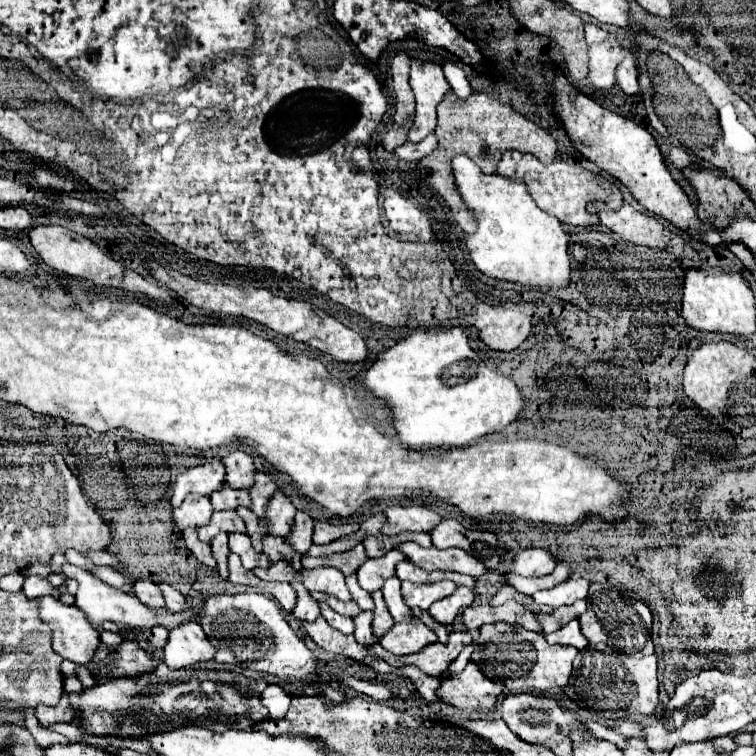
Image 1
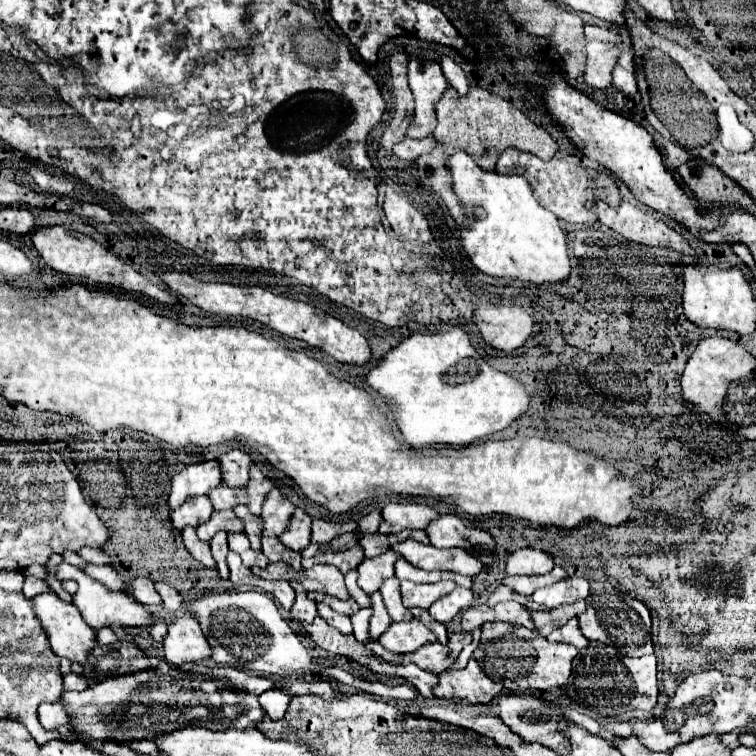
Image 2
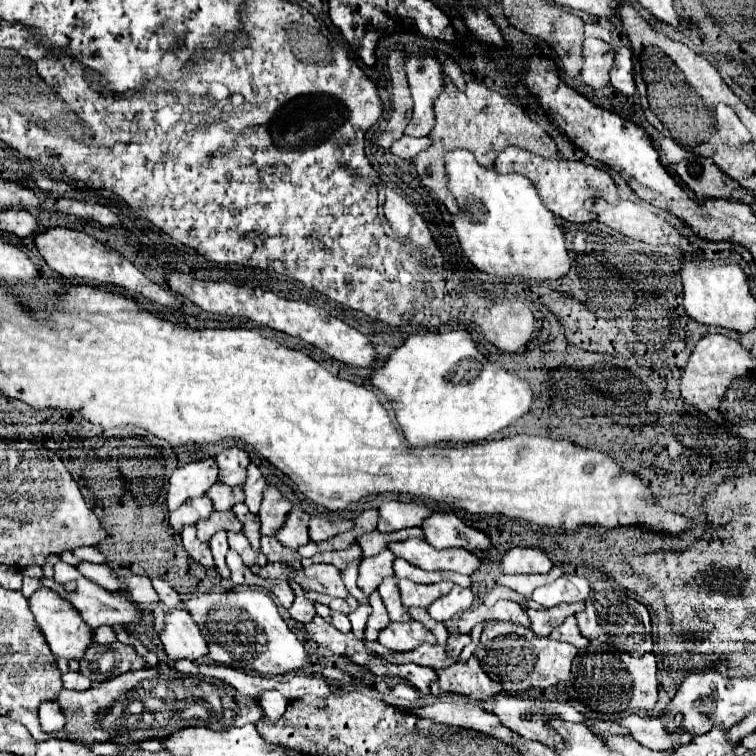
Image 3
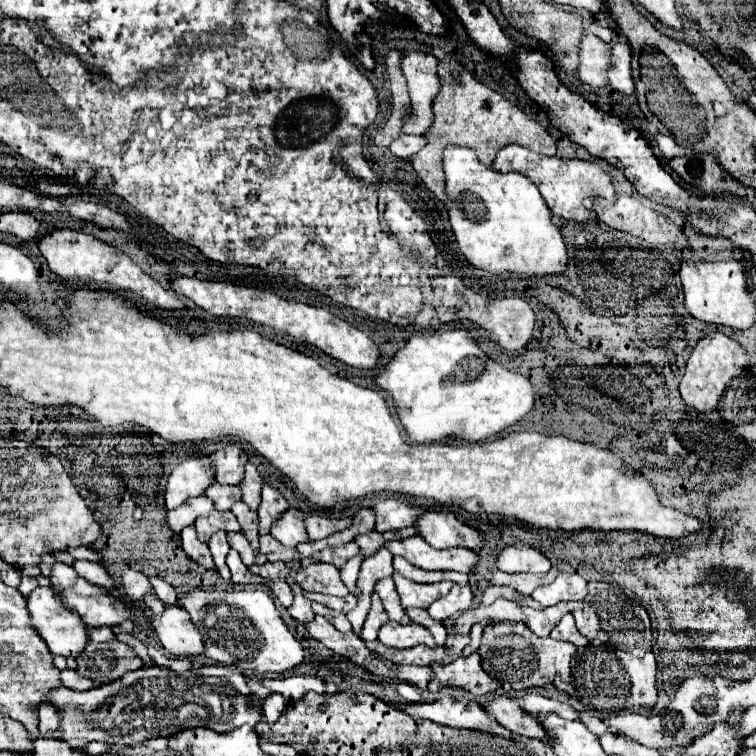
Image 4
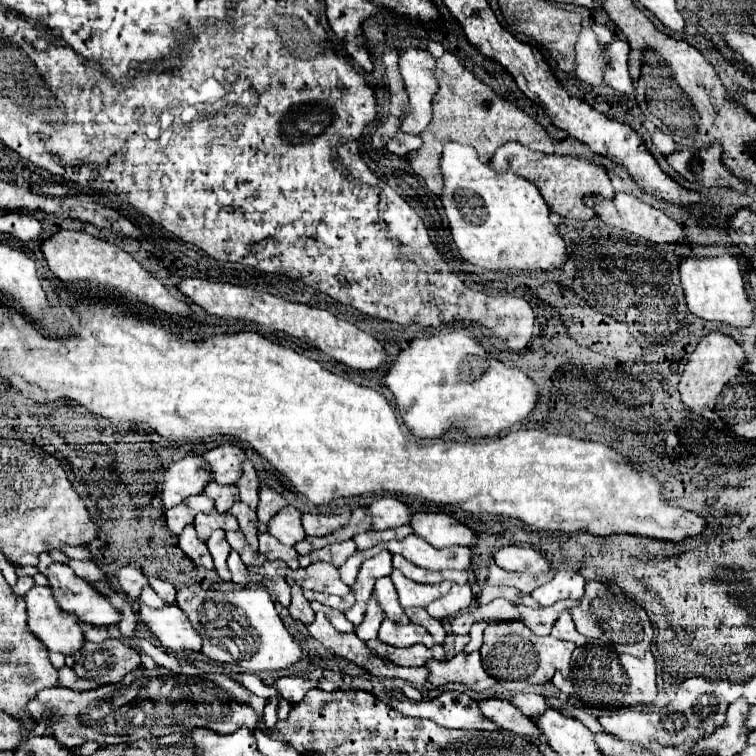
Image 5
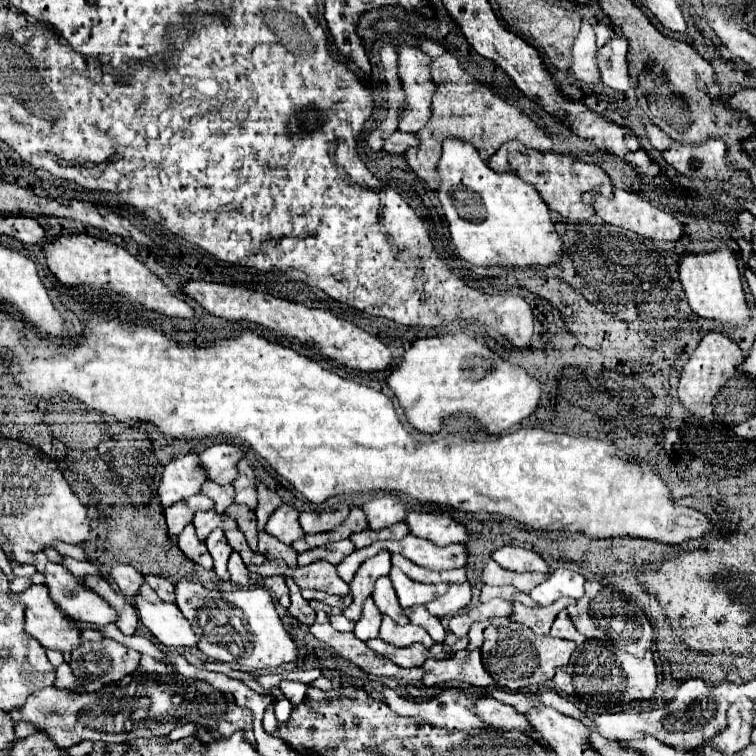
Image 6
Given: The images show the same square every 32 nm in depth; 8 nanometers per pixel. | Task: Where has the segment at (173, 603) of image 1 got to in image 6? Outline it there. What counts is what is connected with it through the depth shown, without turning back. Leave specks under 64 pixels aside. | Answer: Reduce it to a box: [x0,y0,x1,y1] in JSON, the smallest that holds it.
[146,576,174,602]

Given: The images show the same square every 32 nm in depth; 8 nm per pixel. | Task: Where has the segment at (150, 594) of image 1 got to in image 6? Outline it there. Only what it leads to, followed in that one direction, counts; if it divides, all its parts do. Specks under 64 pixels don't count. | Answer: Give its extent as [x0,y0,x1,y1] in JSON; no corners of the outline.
[110,564,144,598]

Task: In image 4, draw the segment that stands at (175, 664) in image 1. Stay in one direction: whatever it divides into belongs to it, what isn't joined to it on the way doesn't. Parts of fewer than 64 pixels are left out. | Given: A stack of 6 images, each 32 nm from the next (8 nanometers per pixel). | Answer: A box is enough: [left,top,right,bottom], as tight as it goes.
[150,608,204,658]

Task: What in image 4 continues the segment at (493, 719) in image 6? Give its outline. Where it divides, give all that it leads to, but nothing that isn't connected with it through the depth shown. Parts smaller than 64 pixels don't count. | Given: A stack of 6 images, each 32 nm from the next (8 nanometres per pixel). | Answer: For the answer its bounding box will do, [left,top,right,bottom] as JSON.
[486,696,550,744]

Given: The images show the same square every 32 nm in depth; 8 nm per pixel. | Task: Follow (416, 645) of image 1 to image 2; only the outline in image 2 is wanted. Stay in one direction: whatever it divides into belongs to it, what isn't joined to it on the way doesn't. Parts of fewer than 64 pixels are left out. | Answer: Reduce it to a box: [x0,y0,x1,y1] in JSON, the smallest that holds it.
[378,618,436,654]

